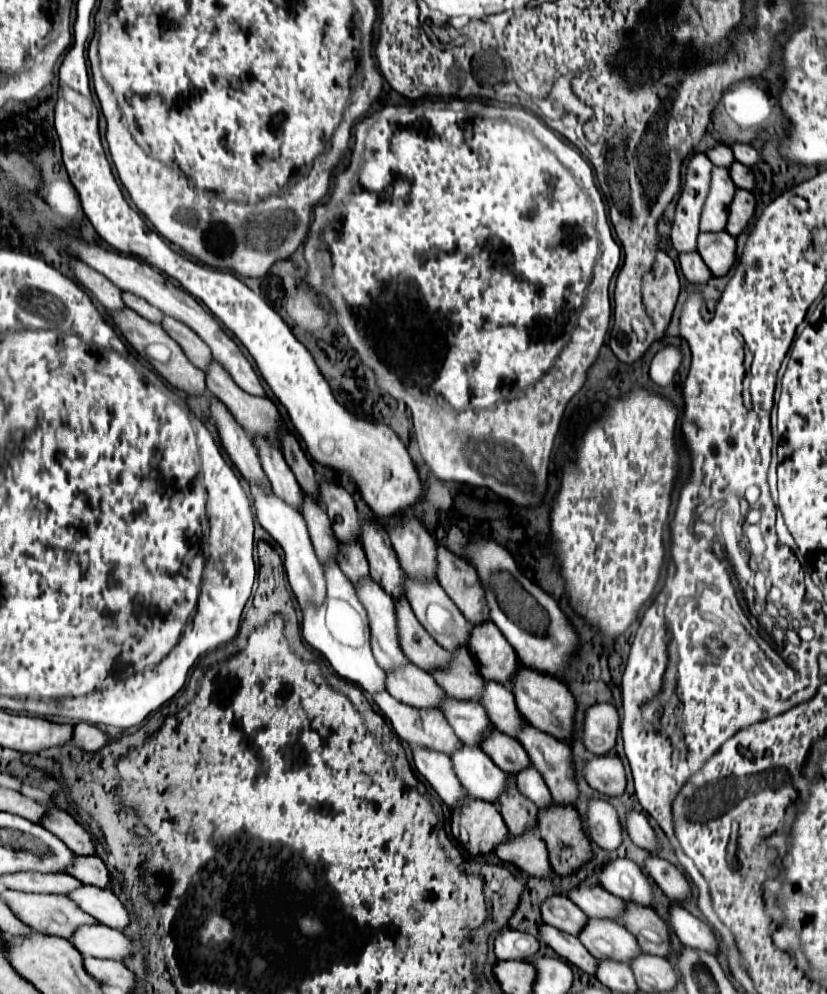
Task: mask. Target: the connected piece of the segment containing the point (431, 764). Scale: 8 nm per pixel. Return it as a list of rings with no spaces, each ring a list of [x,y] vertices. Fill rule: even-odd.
[[[414,749],[412,753],[418,773],[426,777],[426,781],[436,789],[436,793],[450,809],[458,807],[466,793],[452,769],[450,757],[446,757],[446,753],[438,753],[432,749]]]

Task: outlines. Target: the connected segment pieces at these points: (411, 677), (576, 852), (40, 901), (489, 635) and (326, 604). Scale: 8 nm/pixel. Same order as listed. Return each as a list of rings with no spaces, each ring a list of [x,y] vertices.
[[[412,663],[402,665],[402,669],[386,671],[386,691],[398,701],[414,707],[440,707],[440,699],[446,695],[428,671]]]
[[[560,803],[548,805],[546,809],[540,811],[536,827],[540,831],[542,841],[548,847],[550,865],[558,875],[570,875],[572,871],[580,869],[592,857],[590,841],[586,839],[586,835],[582,831],[582,821],[580,821],[580,817],[572,805],[560,805]]]
[[[6,889],[2,891],[2,897],[22,923],[40,933],[52,933],[70,939],[76,927],[84,923],[96,923],[94,917],[84,913],[66,895],[22,893]]]
[[[492,621],[470,625],[468,651],[484,679],[494,679],[502,685],[508,685],[510,677],[514,677],[518,669],[518,657],[514,649]]]
[[[326,561],[322,569],[326,577],[326,597],[322,605],[314,605],[314,603],[306,605],[302,635],[314,649],[318,649],[330,661],[332,669],[340,677],[360,685],[364,691],[374,695],[384,689],[384,671],[378,667],[370,651],[370,629],[368,629],[366,611],[356,599],[352,583],[334,561]]]

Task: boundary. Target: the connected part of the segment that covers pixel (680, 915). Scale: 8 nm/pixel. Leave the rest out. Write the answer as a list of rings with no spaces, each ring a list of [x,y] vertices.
[[[674,901],[670,903],[668,913],[670,913],[672,929],[682,943],[686,943],[690,947],[706,949],[708,953],[716,953],[716,947],[718,947],[716,935],[704,921],[690,915],[682,905],[678,905]]]

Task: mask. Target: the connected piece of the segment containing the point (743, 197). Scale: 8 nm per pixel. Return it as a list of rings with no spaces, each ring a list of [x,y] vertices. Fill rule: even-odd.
[[[736,189],[734,201],[730,203],[730,215],[728,215],[728,225],[726,225],[726,231],[732,237],[736,237],[748,225],[750,217],[754,215],[754,207],[756,207],[754,195],[746,189]]]

